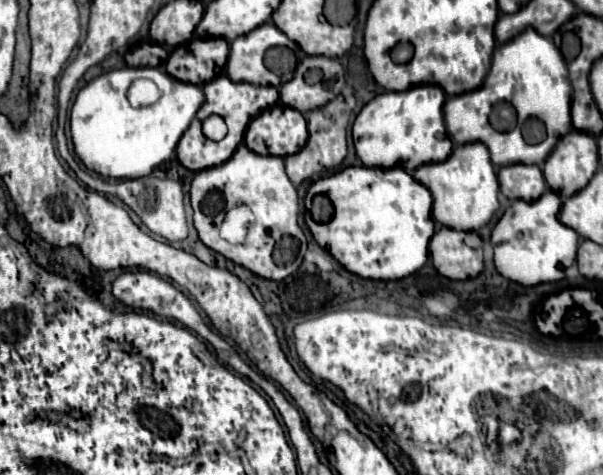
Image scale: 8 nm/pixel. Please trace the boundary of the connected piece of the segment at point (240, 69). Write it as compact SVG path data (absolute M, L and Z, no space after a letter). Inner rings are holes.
M264 23L262 27L250 31L250 35L242 35L234 39L234 43L230 43L230 59L226 63L226 73L234 81L278 87L292 79L296 63L298 63L298 45L290 41L272 23Z

